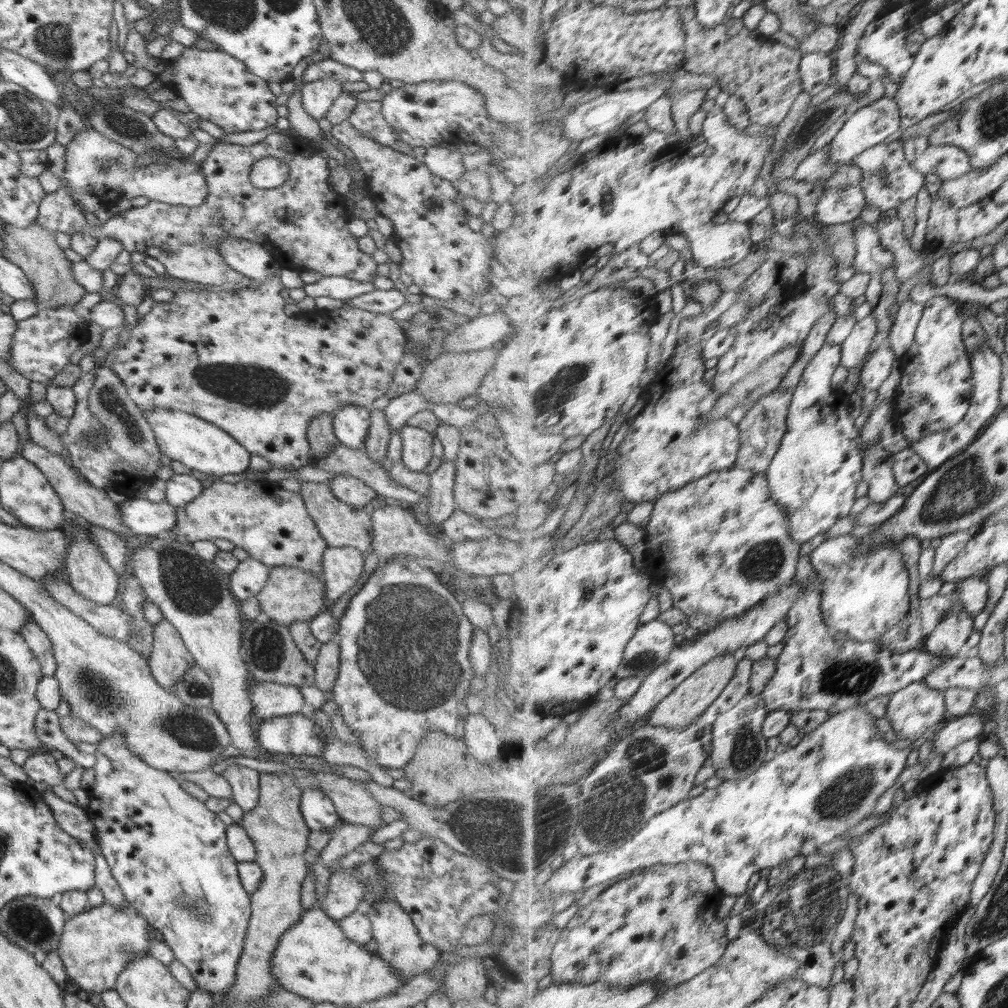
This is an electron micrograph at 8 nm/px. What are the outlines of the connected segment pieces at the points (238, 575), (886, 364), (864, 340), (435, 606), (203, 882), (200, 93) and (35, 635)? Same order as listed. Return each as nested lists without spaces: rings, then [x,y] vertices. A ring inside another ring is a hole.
[[[247,557],[238,563],[238,567],[229,574],[228,588],[232,596],[239,601],[246,601],[255,597],[270,575],[270,567],[260,564],[258,560]]]
[[[884,344],[864,365],[860,380],[870,392],[878,392],[893,373],[896,359],[896,350],[891,345]]]
[[[873,312],[864,321],[859,321],[854,333],[846,339],[844,344],[841,344],[843,348],[842,365],[850,369],[856,368],[860,362],[864,362],[865,355],[870,352],[879,329],[879,320]]]
[[[398,555],[390,560],[390,564],[386,562],[379,565],[359,592],[352,597],[344,615],[339,618],[339,627],[336,634],[336,643],[339,647],[338,675],[328,695],[329,700],[333,700],[338,706],[346,727],[354,732],[354,736],[358,738],[362,750],[364,750],[364,753],[366,752],[365,754],[371,762],[383,769],[404,768],[410,762],[410,759],[416,755],[418,743],[426,734],[439,731],[458,738],[463,737],[464,722],[469,716],[469,710],[464,699],[468,694],[471,694],[470,681],[475,676],[469,662],[470,639],[472,639],[473,634],[474,626],[464,616],[458,594],[448,586],[444,578],[432,572],[430,568],[418,564],[416,557]]]
[[[119,733],[113,735],[110,738],[104,738],[101,742],[98,742],[94,755],[96,757],[95,765],[93,766],[94,772],[96,772],[96,788],[92,790],[94,792],[94,798],[98,798],[102,804],[100,804],[100,816],[102,820],[94,820],[93,824],[96,827],[96,835],[98,836],[98,844],[102,848],[102,854],[106,859],[106,862],[111,868],[112,876],[116,878],[120,890],[122,890],[126,901],[130,907],[134,908],[136,912],[142,916],[150,928],[156,929],[165,943],[172,949],[176,960],[180,961],[190,972],[190,976],[194,978],[194,982],[198,984],[198,988],[204,988],[208,990],[210,994],[219,995],[228,993],[228,988],[234,984],[236,978],[236,965],[238,959],[242,954],[243,944],[247,927],[249,926],[249,920],[251,912],[251,900],[250,895],[240,882],[237,860],[232,858],[230,850],[228,850],[228,844],[226,842],[226,824],[218,818],[218,815],[212,810],[208,810],[206,805],[199,802],[196,798],[193,798],[188,792],[185,792],[180,786],[179,781],[164,770],[158,770],[153,766],[148,766],[144,760],[140,760],[138,756],[134,756],[126,746],[124,746],[124,738],[119,736]]]
[[[185,47],[164,70],[174,72],[169,87],[182,97],[188,108],[200,118],[220,126],[226,134],[264,130],[274,126],[278,120],[277,96],[270,91],[268,82],[252,74],[244,62],[222,50],[203,51]]]
[[[30,618],[26,619],[26,625],[19,632],[26,641],[28,649],[33,652],[38,660],[43,676],[50,677],[55,674],[57,668],[51,654],[51,642],[47,634],[38,626],[38,623]]]

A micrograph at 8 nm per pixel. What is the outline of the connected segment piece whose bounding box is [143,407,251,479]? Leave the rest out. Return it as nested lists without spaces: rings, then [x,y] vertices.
[[[154,407],[152,411],[143,411],[143,414],[154,432],[160,453],[171,461],[180,462],[191,470],[204,472],[207,476],[214,474],[222,479],[239,478],[249,468],[251,455],[244,446],[214,423],[170,408]]]

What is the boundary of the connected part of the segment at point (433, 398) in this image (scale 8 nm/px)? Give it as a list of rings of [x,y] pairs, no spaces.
[[[494,347],[474,350],[474,352],[462,352],[462,354],[443,352],[440,357],[423,366],[422,375],[416,381],[414,390],[432,404],[457,403],[459,400],[466,399],[476,393],[488,371],[494,368],[498,354],[499,351],[494,350]]]

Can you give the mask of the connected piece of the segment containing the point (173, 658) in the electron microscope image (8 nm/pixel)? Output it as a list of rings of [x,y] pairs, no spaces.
[[[166,619],[158,621],[154,626],[153,650],[147,662],[156,683],[170,694],[173,694],[173,685],[194,664],[180,633]]]

